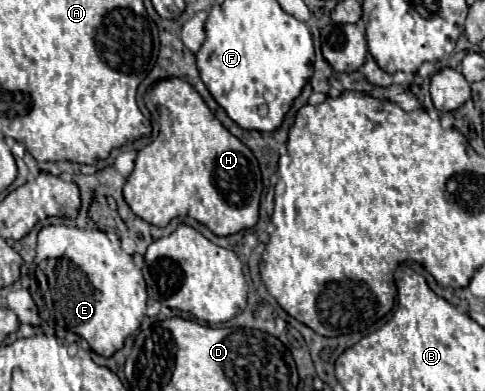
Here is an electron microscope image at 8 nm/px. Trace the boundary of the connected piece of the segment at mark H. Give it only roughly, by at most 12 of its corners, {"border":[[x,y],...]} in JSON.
{"border":[[186,80],[144,100],[154,142],[124,184],[154,226],[258,222],[250,148]]}

